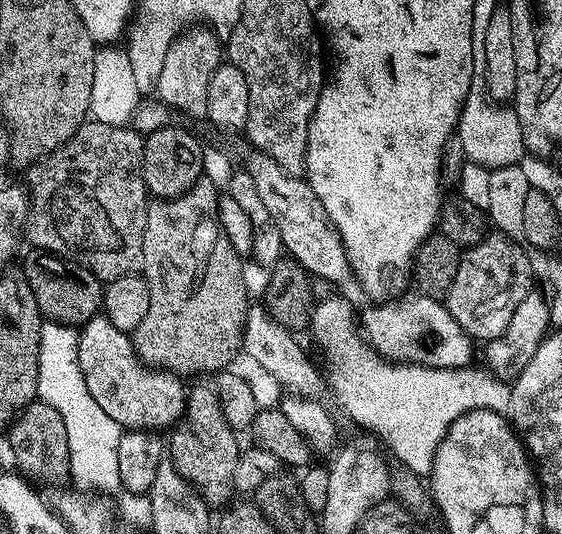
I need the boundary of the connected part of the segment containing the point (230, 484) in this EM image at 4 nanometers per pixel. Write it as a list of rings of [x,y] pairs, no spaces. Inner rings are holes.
[[[213,386],[189,388],[186,396],[186,414],[169,435],[168,459],[180,473],[180,477],[188,480],[207,504],[225,504],[225,499],[234,491],[234,474],[240,454],[239,436],[224,417],[217,390]]]

